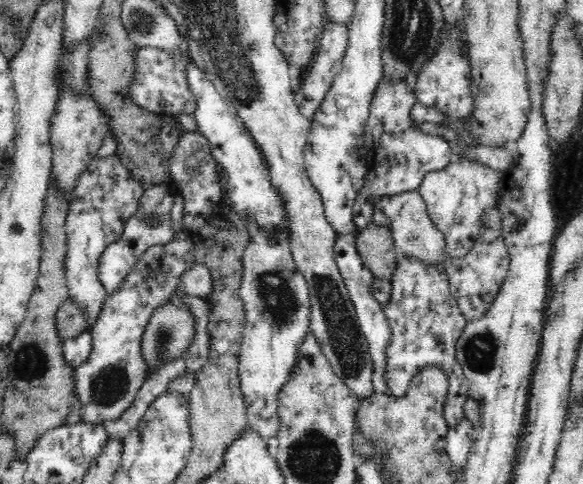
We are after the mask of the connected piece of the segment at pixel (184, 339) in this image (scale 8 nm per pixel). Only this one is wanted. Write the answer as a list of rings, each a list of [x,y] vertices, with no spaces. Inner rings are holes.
[[[176,289],[176,292],[171,295],[169,302],[163,303],[154,310],[143,331],[140,345],[144,361],[147,363],[146,374],[148,376],[151,376],[163,364],[185,355],[185,352],[189,350],[189,346],[193,344],[195,318],[191,310],[189,310],[189,306],[183,302],[183,296],[185,296],[185,293]]]

